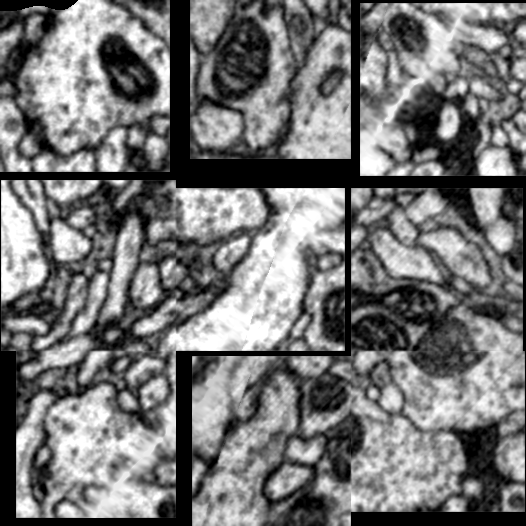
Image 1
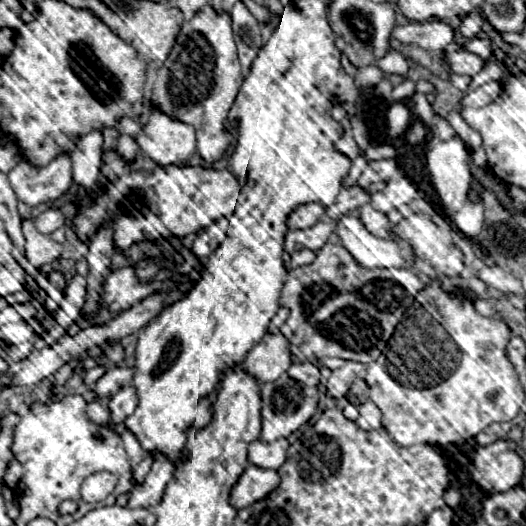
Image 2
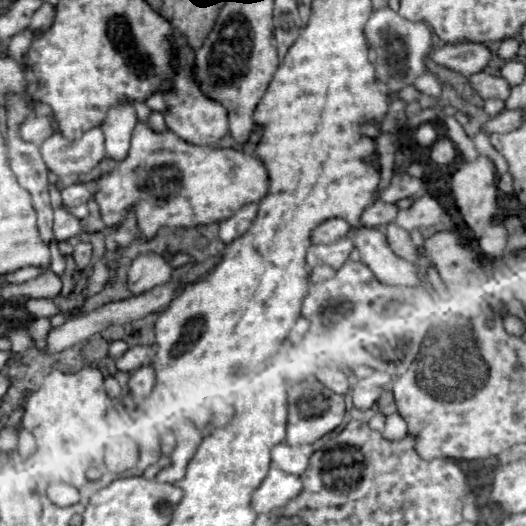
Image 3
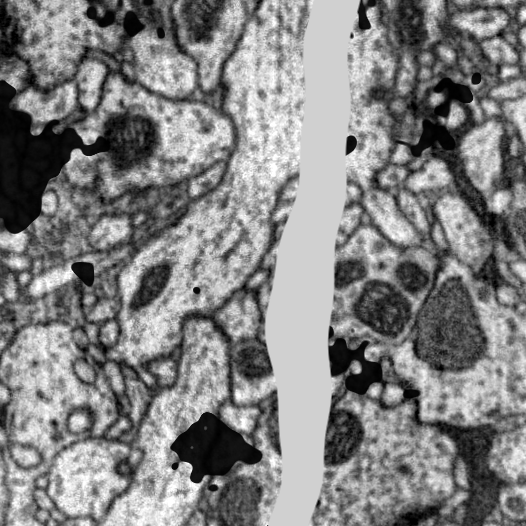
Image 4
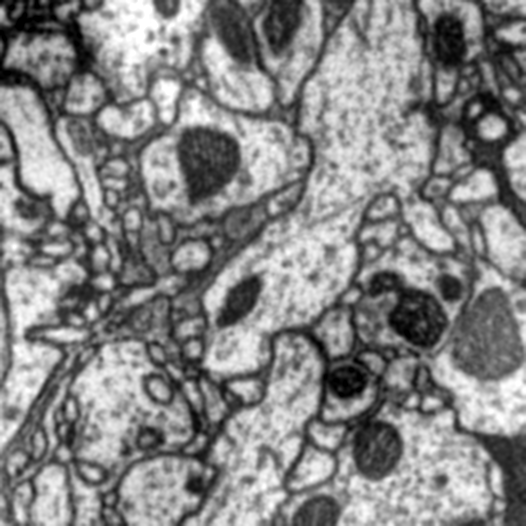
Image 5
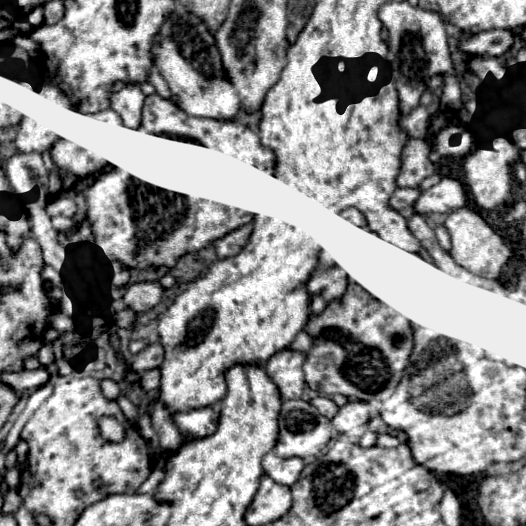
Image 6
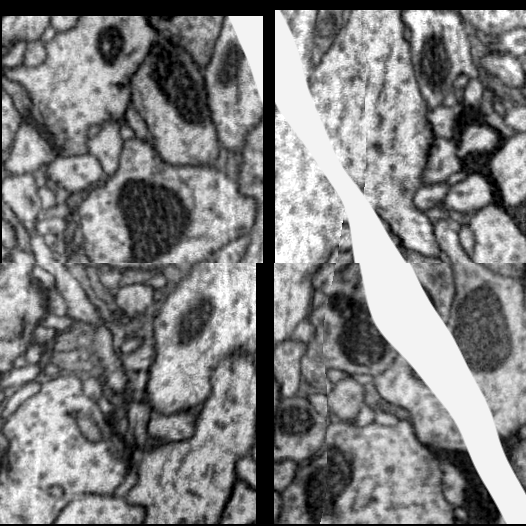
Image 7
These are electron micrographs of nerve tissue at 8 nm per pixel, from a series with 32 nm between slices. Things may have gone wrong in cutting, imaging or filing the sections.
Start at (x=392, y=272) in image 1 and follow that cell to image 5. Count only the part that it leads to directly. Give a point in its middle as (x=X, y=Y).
(x=366, y=108)

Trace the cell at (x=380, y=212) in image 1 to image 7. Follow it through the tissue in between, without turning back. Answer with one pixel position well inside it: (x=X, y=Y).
(x=431, y=196)

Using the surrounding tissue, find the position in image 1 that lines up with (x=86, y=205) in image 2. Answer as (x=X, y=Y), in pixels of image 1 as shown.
(x=115, y=204)

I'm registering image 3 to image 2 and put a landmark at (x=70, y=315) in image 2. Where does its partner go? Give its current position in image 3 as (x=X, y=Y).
(x=93, y=292)

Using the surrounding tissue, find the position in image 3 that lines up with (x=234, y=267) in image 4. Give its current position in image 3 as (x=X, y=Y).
(x=276, y=312)

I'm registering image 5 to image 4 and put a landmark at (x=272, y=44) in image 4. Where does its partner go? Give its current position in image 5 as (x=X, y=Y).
(x=352, y=63)

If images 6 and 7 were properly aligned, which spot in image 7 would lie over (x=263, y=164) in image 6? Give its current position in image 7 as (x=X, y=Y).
(x=245, y=211)

